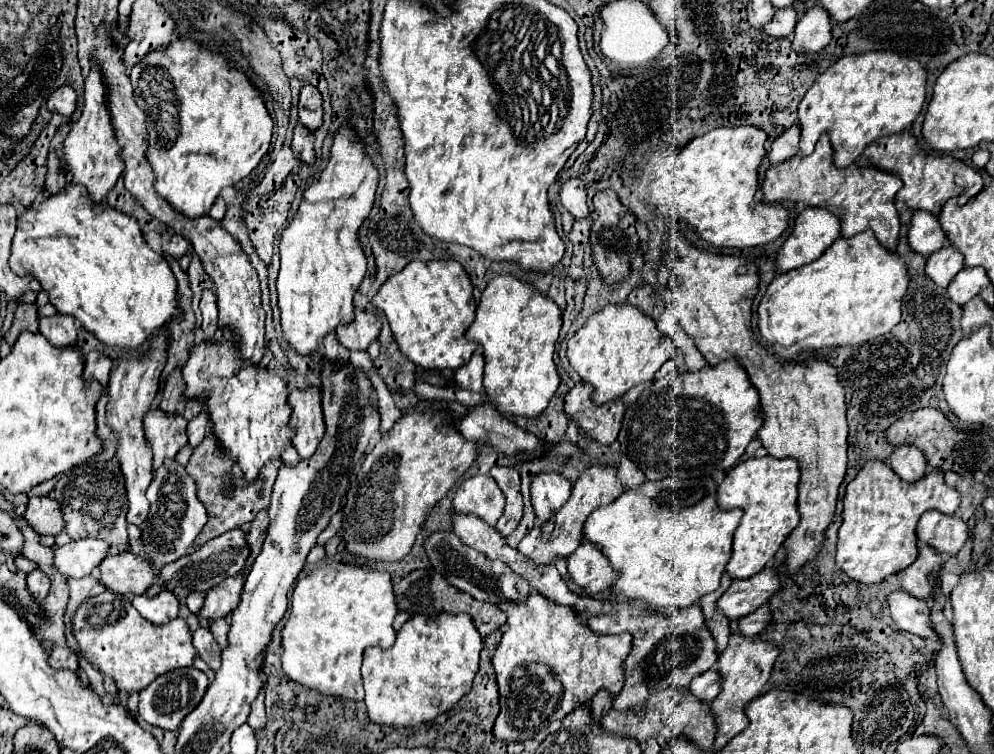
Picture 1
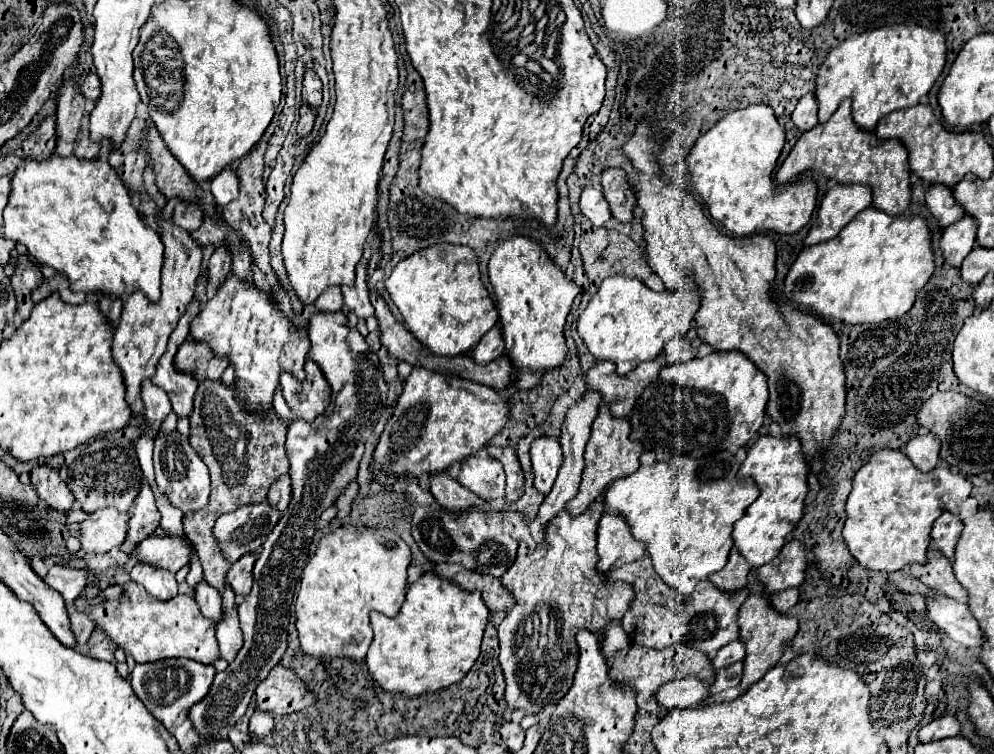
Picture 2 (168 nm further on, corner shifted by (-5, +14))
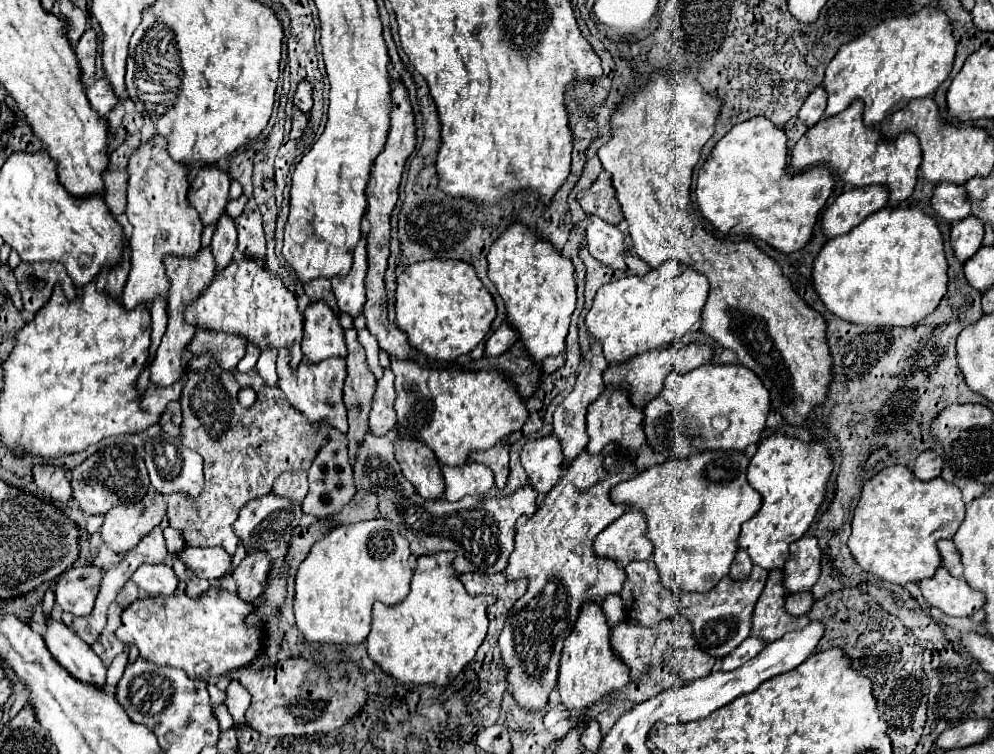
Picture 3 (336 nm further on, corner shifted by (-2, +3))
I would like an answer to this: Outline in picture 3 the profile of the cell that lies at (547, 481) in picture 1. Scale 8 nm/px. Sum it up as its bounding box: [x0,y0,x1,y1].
[520,435,562,495]

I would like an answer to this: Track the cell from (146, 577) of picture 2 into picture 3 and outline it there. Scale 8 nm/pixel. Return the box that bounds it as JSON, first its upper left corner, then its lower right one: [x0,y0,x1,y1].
[132,563,178,597]

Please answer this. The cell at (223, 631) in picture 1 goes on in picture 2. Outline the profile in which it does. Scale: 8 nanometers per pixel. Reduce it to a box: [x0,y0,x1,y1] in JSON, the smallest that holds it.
[183,380,289,594]

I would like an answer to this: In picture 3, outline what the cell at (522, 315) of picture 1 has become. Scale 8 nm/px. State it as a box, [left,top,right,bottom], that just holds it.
[486,223,576,361]

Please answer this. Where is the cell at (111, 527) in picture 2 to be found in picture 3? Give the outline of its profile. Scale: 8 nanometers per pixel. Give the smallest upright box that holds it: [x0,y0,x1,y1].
[102,491,166,553]

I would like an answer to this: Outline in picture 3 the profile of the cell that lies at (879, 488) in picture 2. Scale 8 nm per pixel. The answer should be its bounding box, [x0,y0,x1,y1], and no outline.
[848,465,964,583]

